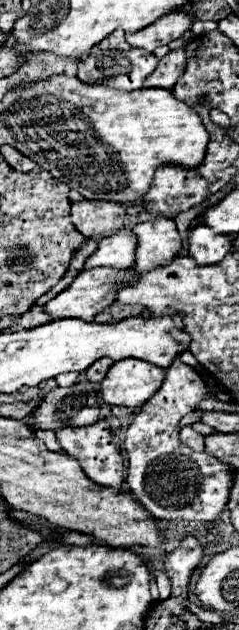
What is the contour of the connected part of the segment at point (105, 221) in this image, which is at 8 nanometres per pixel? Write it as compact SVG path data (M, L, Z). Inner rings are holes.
M79 201L71 205L75 229L83 237L107 237L119 231L125 223L125 207L121 203Z

